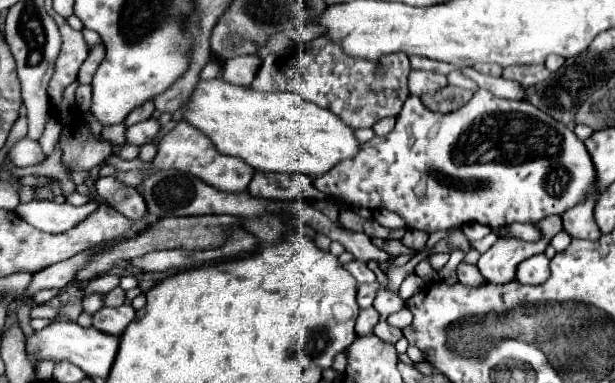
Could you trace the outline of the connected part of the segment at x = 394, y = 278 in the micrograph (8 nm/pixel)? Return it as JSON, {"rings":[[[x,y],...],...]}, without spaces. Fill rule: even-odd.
{"rings":[[[432,237],[426,243],[425,248],[418,252],[406,265],[403,266],[393,266],[388,269],[388,271],[384,271],[384,275],[386,275],[386,283],[388,283],[388,289],[390,291],[398,291],[400,289],[400,283],[402,283],[402,279],[408,275],[408,273],[412,273],[414,271],[415,266],[422,260],[427,258],[428,252],[431,248],[436,244],[436,237]]]}

